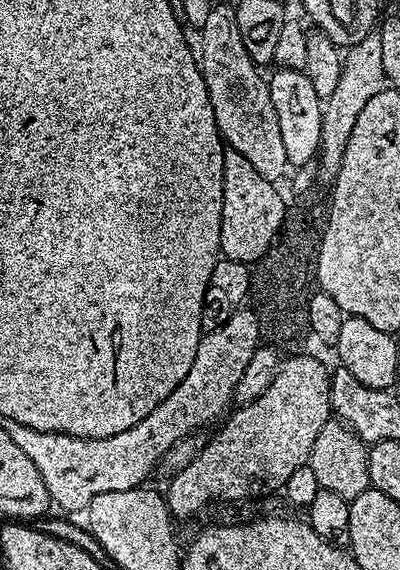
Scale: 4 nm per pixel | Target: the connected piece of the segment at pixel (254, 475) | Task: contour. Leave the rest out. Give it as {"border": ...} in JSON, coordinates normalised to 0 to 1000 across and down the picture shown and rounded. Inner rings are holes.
{"border":[[[750,621],[743,628],[713,626],[685,667],[675,667],[675,681],[665,681],[645,702],[583,718],[583,726],[573,725],[558,735],[560,749],[523,775],[513,774],[503,781],[485,807],[475,807],[475,814],[465,814],[465,821],[443,832],[428,833],[423,846],[430,847],[415,858],[415,875],[430,909],[470,909],[495,900],[518,881],[540,881],[548,874],[590,881],[598,874],[640,874],[678,860],[708,861],[715,842],[725,842],[738,825],[768,812],[775,786],[785,786],[785,772],[795,772],[795,758],[805,758],[810,746],[833,732],[825,709],[828,665],[823,644],[810,644],[795,630],[770,621]]]}

